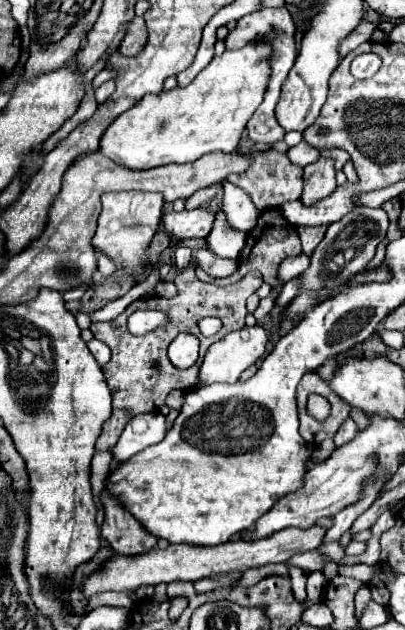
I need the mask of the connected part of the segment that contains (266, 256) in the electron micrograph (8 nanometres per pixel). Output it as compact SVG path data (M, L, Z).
M270 208L270 210L264 210L258 218L258 224L246 234L246 246L242 248L240 252L240 258L238 258L238 270L232 274L232 276L226 276L226 278L212 278L210 274L206 274L200 266L196 266L196 274L198 278L202 278L204 282L212 282L212 284L232 284L236 280L240 280L242 276L246 276L250 270L260 270L262 278L266 284L272 286L272 294L278 296L282 292L282 282L278 280L278 268L282 264L282 260L286 258L292 258L292 256L298 256L302 254L302 246L298 242L298 232L294 226L290 226L290 222L286 222L286 218L282 216L282 210L280 208Z

